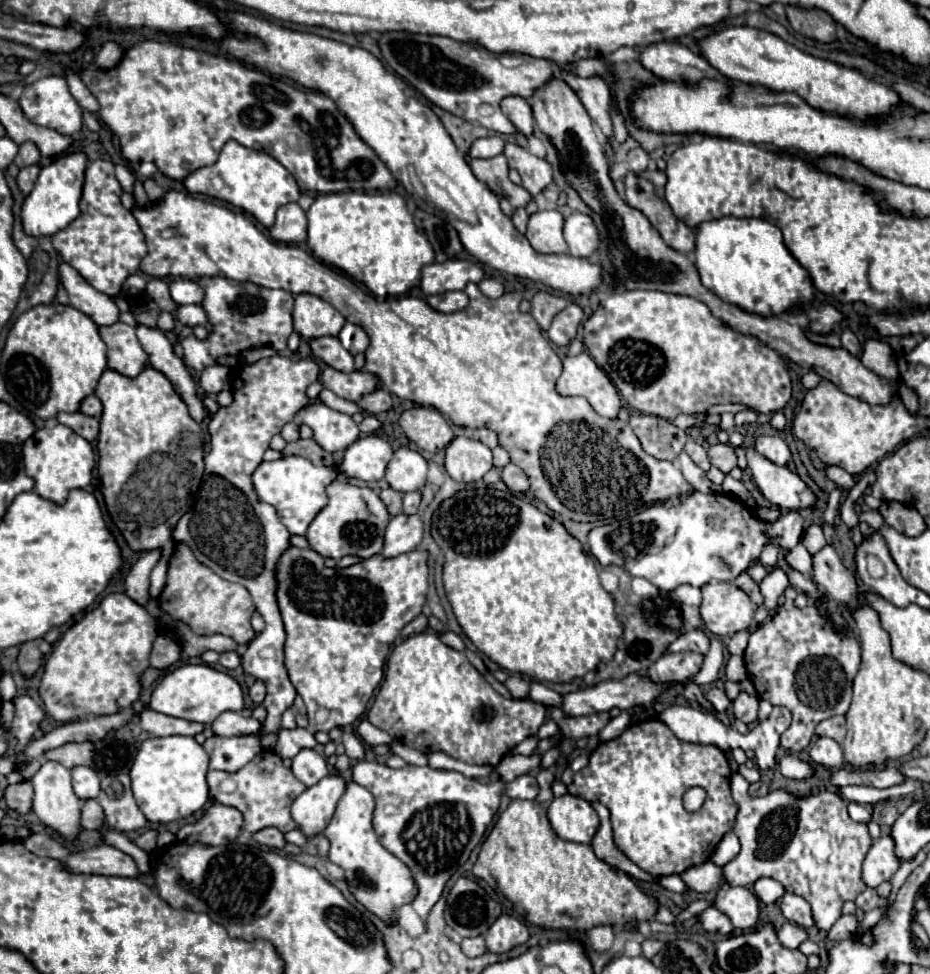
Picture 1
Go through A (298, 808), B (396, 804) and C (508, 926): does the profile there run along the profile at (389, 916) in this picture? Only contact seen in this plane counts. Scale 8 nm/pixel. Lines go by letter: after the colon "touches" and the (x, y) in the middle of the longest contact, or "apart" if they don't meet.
A: touches (335, 807)
B: touches (379, 839)
C: apart

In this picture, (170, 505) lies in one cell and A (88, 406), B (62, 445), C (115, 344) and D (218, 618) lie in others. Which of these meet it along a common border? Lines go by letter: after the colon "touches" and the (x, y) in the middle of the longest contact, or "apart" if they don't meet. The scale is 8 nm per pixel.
A: touches (101, 404)
B: touches (96, 460)
C: touches (127, 376)
D: touches (167, 571)

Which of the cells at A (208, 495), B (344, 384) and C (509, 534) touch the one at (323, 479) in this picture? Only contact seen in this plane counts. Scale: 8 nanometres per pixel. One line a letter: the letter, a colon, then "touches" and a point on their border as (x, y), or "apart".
A: touches (267, 502)
B: apart
C: apart

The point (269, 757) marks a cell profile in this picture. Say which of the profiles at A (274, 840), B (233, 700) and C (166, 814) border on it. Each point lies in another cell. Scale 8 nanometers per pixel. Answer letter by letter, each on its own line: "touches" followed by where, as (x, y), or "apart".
A: touches (270, 826)
B: apart
C: touches (208, 785)

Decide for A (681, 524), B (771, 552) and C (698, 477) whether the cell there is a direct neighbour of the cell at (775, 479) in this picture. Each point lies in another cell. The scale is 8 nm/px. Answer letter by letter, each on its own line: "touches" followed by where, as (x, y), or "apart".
A: touches (796, 510)
B: apart
C: apart

